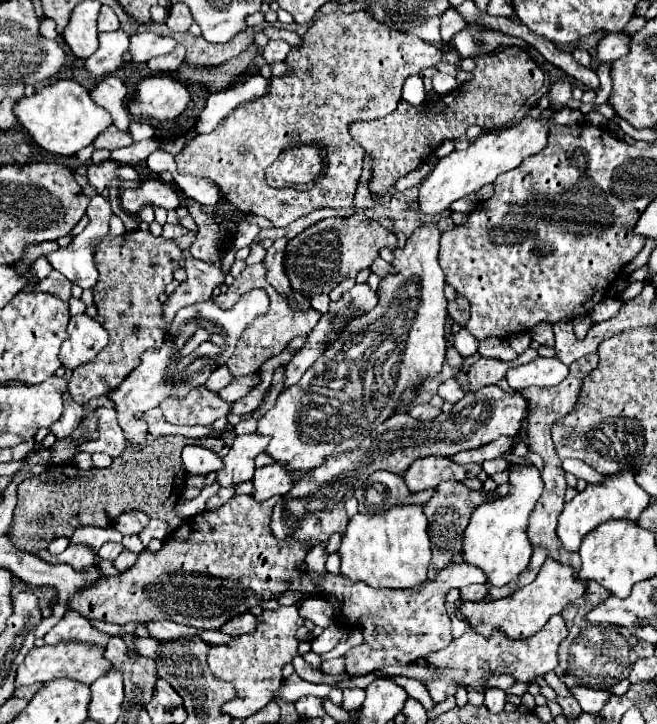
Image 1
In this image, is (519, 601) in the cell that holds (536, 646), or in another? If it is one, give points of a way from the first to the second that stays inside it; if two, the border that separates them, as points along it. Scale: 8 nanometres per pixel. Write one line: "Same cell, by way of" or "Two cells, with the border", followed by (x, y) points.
Two cells, with the border (490, 636), (494, 630), (503, 630), (508, 638), (528, 639), (535, 635), (535, 633), (538, 633), (553, 615), (561, 614)

